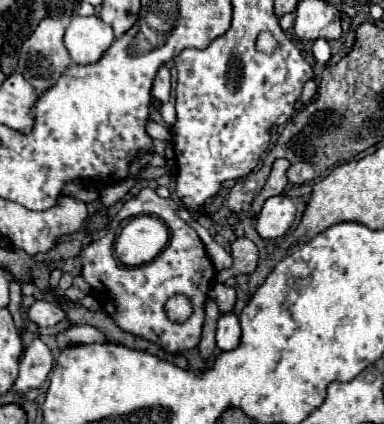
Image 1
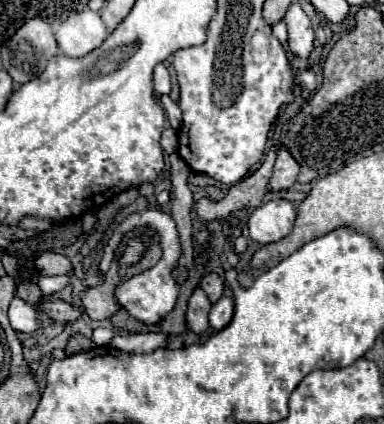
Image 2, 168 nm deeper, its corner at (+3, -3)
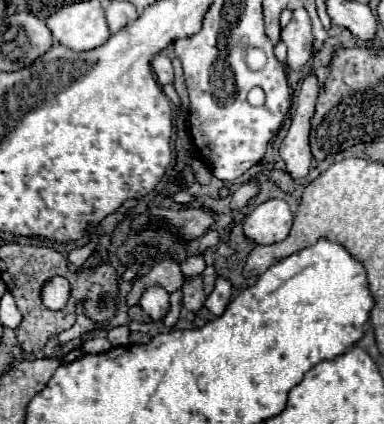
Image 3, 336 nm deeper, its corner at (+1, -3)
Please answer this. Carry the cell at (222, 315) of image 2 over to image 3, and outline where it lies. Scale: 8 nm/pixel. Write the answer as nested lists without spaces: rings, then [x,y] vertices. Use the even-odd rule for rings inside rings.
[[[218,276],[212,294],[206,298],[206,306],[208,306],[208,310],[210,310],[214,316],[220,316],[220,314],[226,310],[228,302],[230,302],[230,292],[232,292],[230,282],[228,282],[226,278]]]

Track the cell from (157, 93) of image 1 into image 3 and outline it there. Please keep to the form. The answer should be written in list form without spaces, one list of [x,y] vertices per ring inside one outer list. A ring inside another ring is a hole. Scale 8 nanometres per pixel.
[[[156,54],[152,58],[152,68],[154,68],[154,74],[158,78],[158,82],[164,86],[164,84],[172,84],[172,62],[166,54]]]

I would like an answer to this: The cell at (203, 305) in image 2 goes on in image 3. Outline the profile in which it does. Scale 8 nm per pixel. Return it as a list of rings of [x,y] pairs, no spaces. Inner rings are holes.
[[[192,276],[186,278],[182,284],[182,304],[190,310],[190,312],[198,312],[206,300],[204,290],[202,290],[202,276]]]

